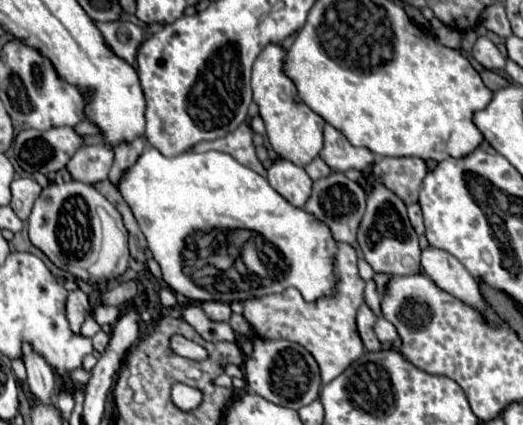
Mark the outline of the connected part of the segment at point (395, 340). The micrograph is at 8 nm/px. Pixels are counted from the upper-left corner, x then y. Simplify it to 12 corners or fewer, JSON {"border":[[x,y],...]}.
{"border":[[383,316],[375,324],[375,334],[381,344],[399,346],[395,326]]}

